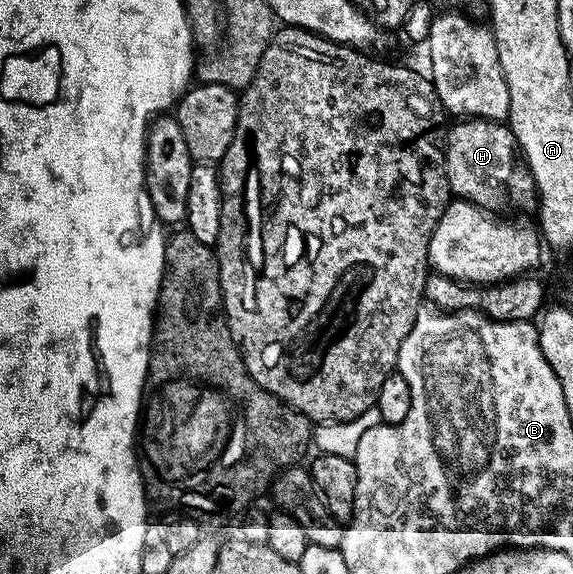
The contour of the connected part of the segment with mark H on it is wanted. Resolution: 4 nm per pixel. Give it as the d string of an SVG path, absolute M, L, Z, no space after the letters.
M465 118L457 123L448 129L443 144L450 193L490 210L505 210L501 208L508 204L534 207L537 187L529 167L519 155L517 139L508 123L476 118Z

